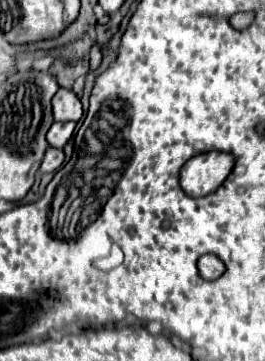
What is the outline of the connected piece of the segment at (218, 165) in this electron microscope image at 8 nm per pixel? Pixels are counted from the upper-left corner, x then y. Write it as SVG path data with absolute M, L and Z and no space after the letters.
M210 151L192 157L180 171L180 187L190 197L206 197L214 193L230 175L234 157L222 151Z

